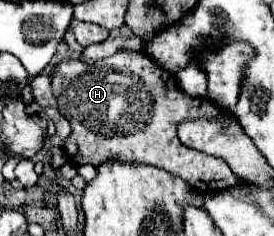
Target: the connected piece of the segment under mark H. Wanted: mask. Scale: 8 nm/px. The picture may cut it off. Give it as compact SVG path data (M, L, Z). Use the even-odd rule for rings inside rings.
M117 52L95 64L87 64L81 58L63 60L53 66L51 80L59 112L71 124L63 154L75 166L99 166L105 160L151 164L181 176L203 194L241 182L225 160L187 148L177 138L177 124L181 120L215 118L223 112L207 98L183 94L175 82L175 74L163 70L145 52Z

